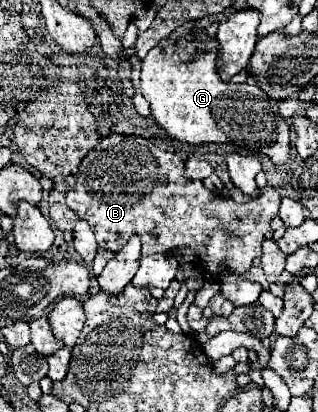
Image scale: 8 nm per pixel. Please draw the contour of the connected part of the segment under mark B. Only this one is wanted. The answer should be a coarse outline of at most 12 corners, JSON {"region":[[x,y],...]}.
{"region":[[97,92],[97,148],[67,206],[99,248],[191,248],[235,308],[281,196],[237,204],[157,138],[107,134],[135,108]]}

